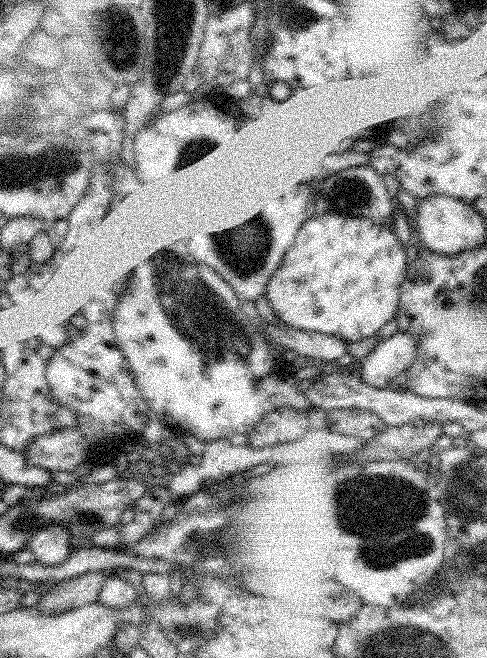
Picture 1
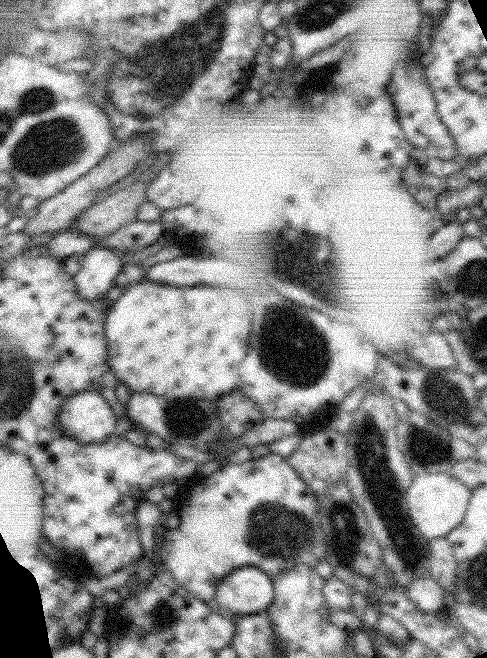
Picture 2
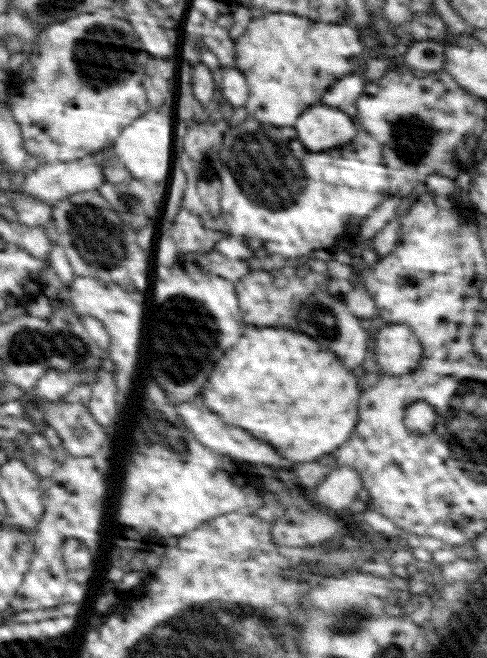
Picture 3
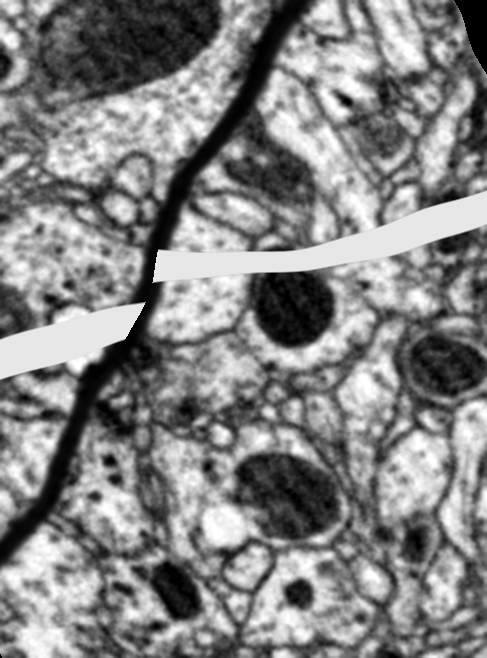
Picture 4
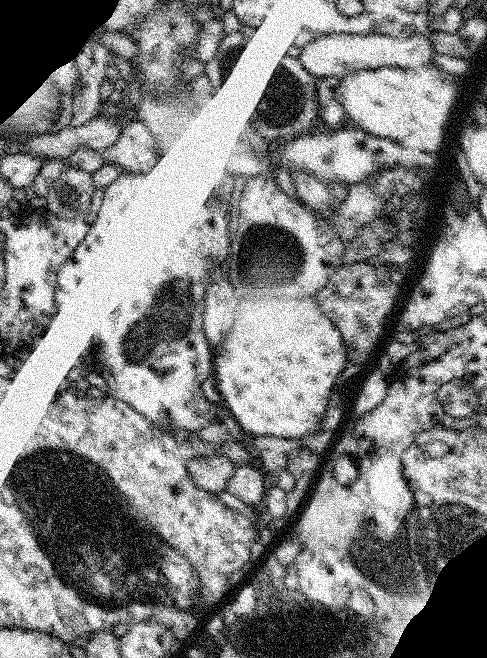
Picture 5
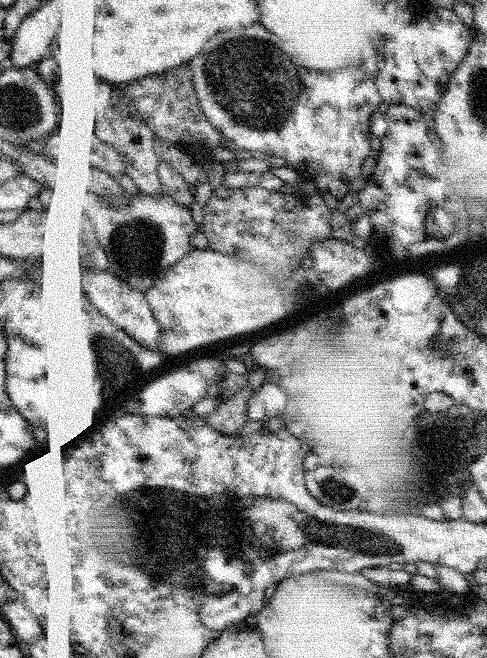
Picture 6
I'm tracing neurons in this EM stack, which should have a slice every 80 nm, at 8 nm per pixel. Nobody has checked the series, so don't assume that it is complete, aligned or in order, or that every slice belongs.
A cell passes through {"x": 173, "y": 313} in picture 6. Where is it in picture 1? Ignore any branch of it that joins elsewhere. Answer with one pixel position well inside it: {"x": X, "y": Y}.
{"x": 340, "y": 275}

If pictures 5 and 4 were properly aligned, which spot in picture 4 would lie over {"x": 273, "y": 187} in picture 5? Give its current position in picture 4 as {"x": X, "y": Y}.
{"x": 360, "y": 335}

